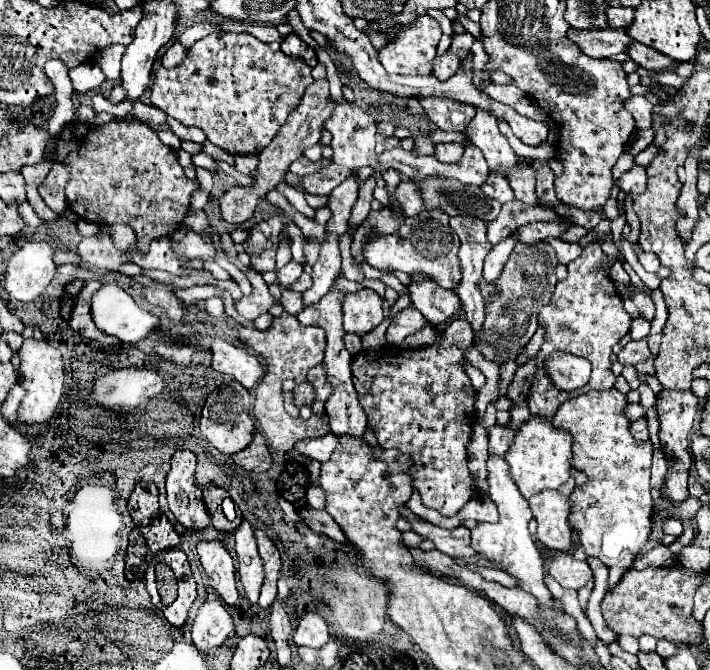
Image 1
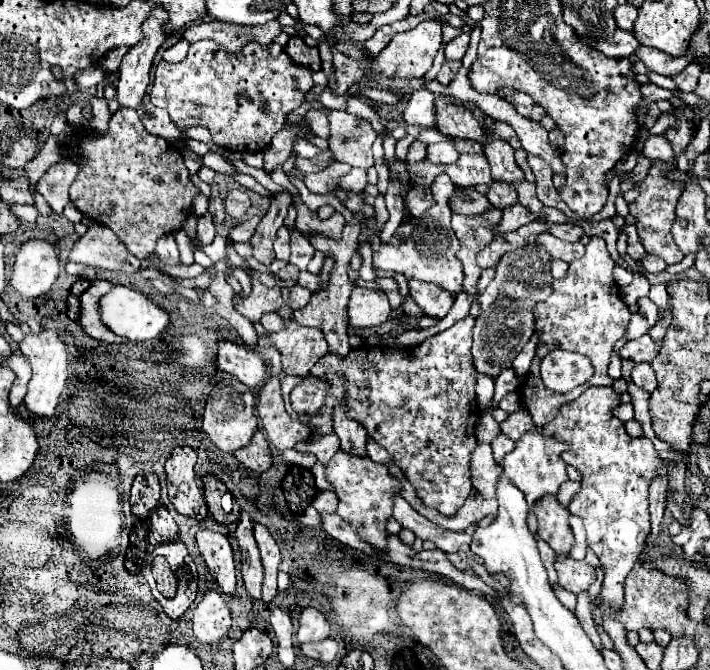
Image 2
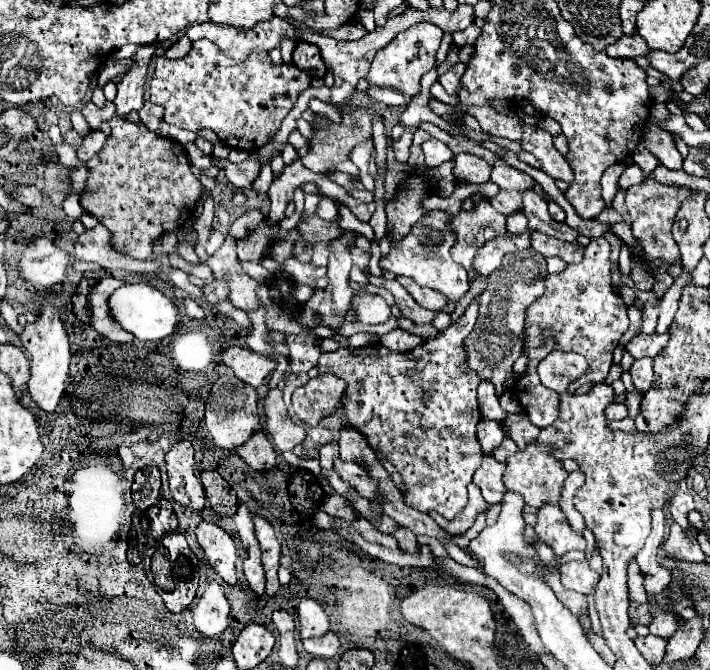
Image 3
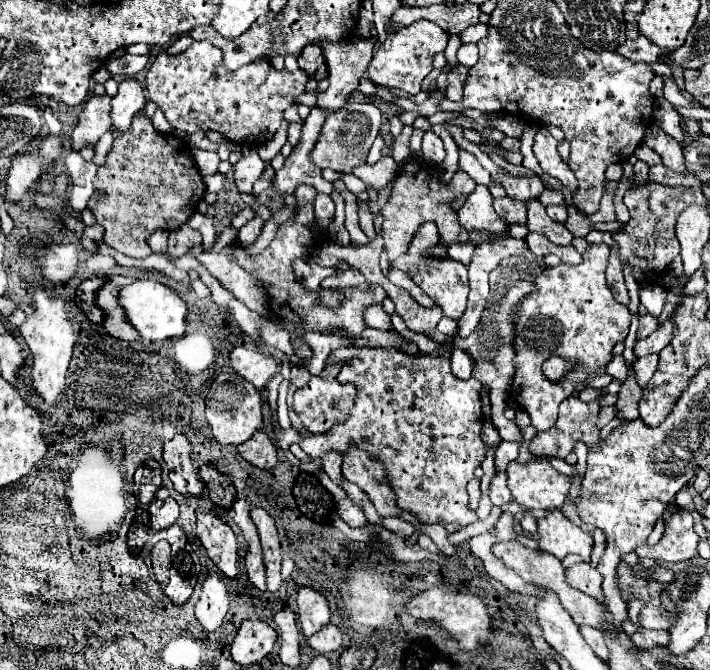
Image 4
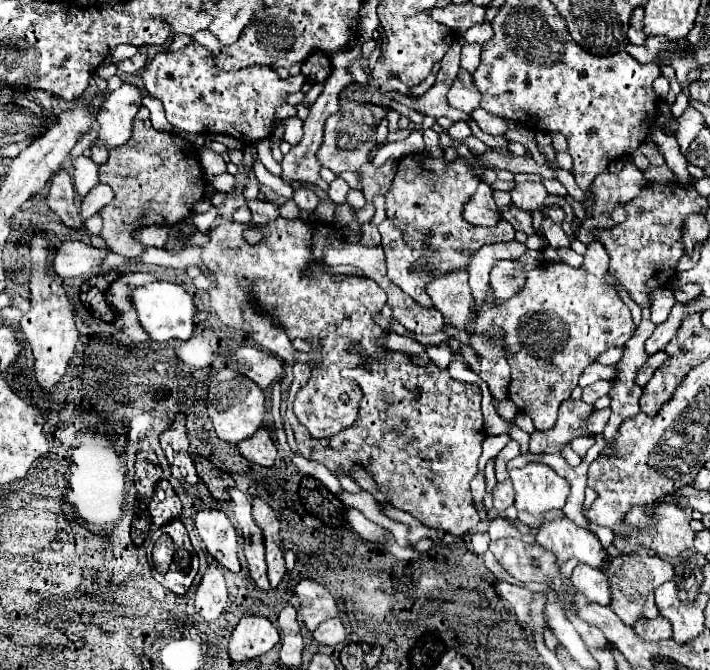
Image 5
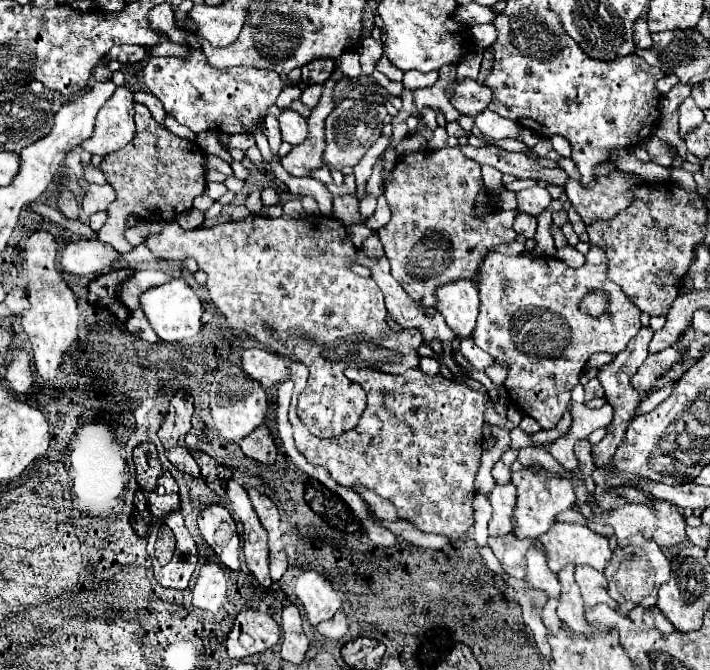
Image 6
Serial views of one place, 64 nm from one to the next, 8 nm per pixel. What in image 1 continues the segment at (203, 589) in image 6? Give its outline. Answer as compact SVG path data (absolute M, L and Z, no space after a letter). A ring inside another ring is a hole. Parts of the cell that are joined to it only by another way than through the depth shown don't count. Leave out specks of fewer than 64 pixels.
M210 596L198 610L198 616L192 626L192 642L202 652L202 646L208 650L218 648L218 642L226 640L234 630L234 622L220 598Z

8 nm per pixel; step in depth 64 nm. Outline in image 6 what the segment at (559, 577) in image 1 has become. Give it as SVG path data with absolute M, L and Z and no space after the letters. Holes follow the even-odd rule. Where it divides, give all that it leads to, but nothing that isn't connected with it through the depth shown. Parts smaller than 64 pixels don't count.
M576 566L576 584L580 586L586 608L596 604L610 604L616 608L616 602L606 592L606 578L602 572L590 566Z

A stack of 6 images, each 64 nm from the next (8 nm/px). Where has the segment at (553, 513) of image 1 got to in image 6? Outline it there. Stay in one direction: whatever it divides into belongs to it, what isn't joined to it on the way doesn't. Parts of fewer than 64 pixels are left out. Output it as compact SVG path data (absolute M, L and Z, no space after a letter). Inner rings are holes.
M556 522L548 532L538 536L548 550L548 566L552 572L560 572L566 564L588 564L596 570L604 570L612 558L608 540L594 534L584 524Z

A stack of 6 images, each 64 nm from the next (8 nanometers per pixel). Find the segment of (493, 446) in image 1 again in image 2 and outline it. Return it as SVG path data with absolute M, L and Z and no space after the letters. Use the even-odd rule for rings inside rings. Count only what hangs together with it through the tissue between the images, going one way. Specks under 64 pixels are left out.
M500 434L500 436L496 436L496 438L492 440L490 446L492 446L492 452L494 452L494 460L496 460L496 462L502 462L502 458L504 458L508 452L512 452L514 440L510 440L508 436Z

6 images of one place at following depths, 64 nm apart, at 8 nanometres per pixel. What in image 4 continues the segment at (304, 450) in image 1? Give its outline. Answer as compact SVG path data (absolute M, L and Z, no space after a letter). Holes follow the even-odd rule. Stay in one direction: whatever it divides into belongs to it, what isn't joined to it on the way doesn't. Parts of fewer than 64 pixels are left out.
M326 452L322 456L322 470L326 470L326 474L332 478L332 482L340 482L342 474L340 474L340 466L342 466L342 456L340 452Z

